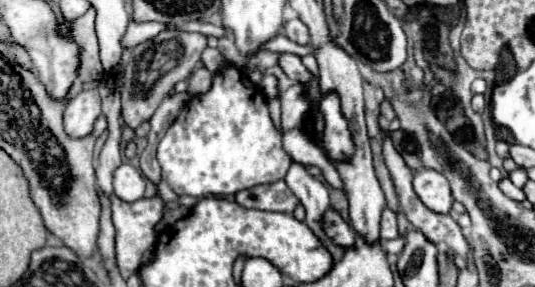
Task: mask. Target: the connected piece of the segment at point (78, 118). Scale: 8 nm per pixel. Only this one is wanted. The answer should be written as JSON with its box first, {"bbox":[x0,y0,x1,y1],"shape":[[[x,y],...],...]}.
{"bbox":[63,89,101,137],"shape":[[[97,89],[77,93],[65,107],[63,127],[69,137],[85,137],[93,131],[93,123],[101,113],[101,97]]]}

